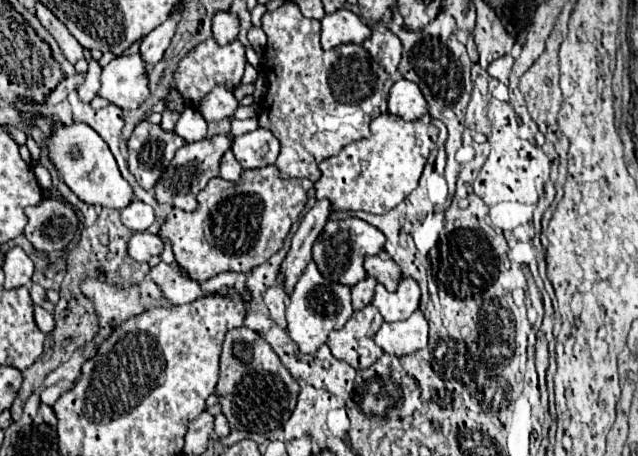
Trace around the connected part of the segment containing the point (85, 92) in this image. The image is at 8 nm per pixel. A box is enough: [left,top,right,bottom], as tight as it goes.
[77,59,101,103]

